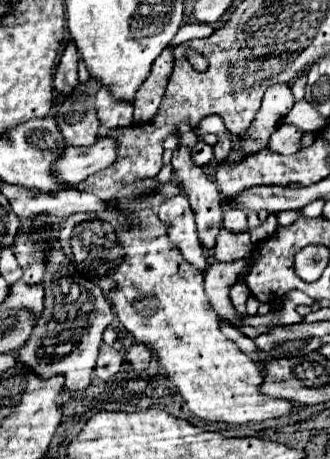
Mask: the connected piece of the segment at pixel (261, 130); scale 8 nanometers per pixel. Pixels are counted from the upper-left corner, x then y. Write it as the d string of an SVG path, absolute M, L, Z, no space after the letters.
M272 85L270 89L266 89L264 99L262 99L262 109L258 111L250 131L242 137L244 145L238 151L232 151L228 155L228 163L236 163L242 157L246 157L248 153L256 153L260 149L264 149L268 145L270 135L274 133L274 129L280 125L282 117L292 109L294 105L294 97L288 85Z

